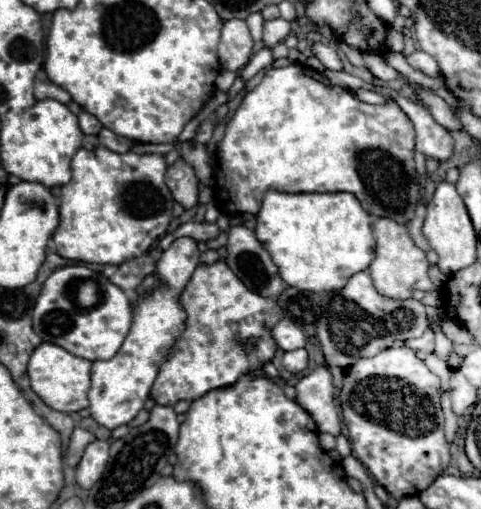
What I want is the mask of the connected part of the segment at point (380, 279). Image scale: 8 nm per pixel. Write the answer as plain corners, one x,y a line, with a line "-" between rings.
377,218
373,224
373,236
377,244
375,244
375,260
369,266
369,274
381,296
391,300
409,300
415,288
433,290
433,284
427,278
427,256
413,244
407,226
393,224
393,220

